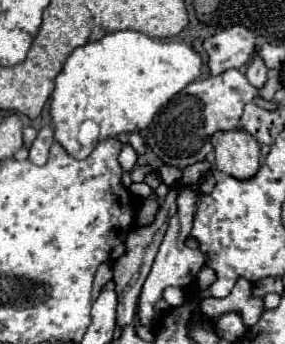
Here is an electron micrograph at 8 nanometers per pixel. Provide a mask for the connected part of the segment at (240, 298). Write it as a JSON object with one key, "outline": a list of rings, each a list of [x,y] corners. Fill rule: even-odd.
{"outline":[[[238,280],[230,296],[226,298],[208,298],[202,302],[202,310],[238,310],[242,318],[246,318],[246,326],[254,326],[264,312],[264,300],[252,294],[252,284],[246,280]]]}

